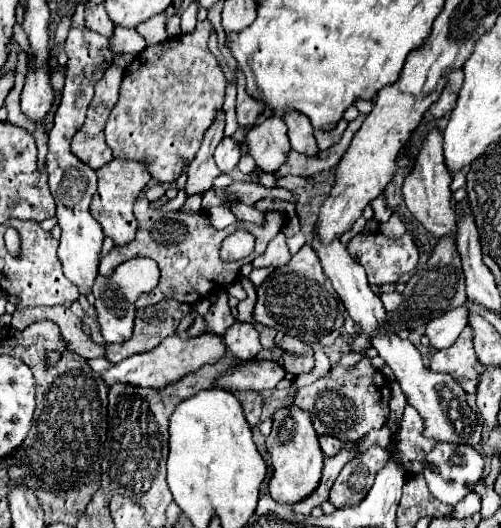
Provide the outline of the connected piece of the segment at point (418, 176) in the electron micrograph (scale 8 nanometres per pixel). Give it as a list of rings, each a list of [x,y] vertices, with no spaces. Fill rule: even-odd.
[[[435,128],[425,136],[423,146],[415,158],[413,170],[407,174],[403,182],[403,198],[407,210],[437,238],[453,232],[455,228],[455,210],[453,210],[451,190],[449,190],[451,180],[453,176],[445,168],[445,160],[443,160],[443,134]]]

